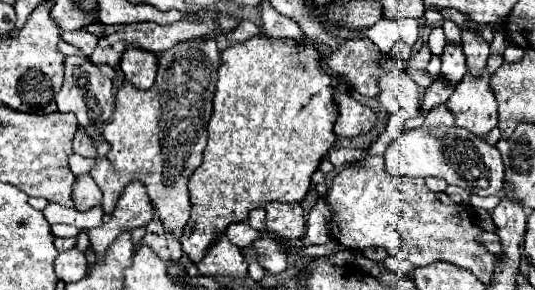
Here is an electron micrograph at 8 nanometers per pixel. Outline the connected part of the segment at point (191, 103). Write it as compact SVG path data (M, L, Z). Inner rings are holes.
M197 38L193 42L181 42L173 46L173 50L167 50L165 54L159 54L159 72L153 88L149 90L137 90L129 82L123 82L117 100L115 100L115 112L111 122L105 126L105 140L109 142L111 150L107 156L99 158L91 170L93 180L103 190L103 210L105 214L111 214L115 210L115 204L123 192L123 188L129 182L141 182L147 188L147 194L151 198L151 204L155 208L155 214L159 222L163 224L163 230L169 234L181 234L187 226L187 220L191 216L191 202L189 202L189 178L201 164L201 154L207 146L207 122L211 118L211 100L215 92L215 80L217 70L221 64L221 52L217 48L217 40L203 40Z

